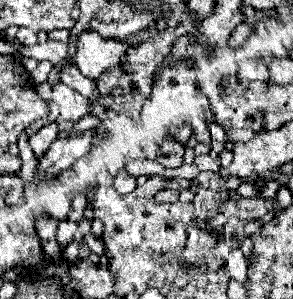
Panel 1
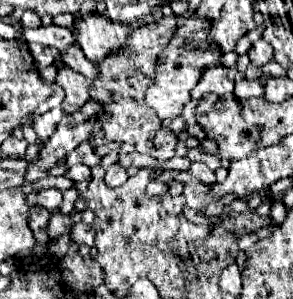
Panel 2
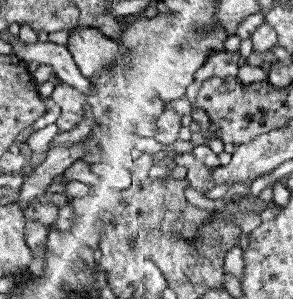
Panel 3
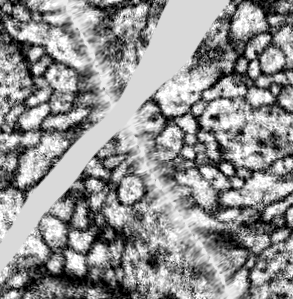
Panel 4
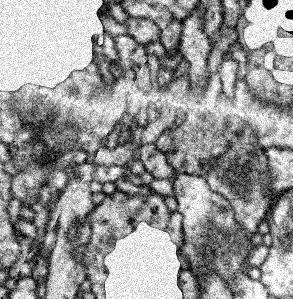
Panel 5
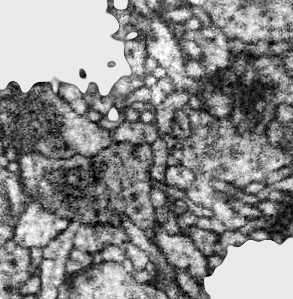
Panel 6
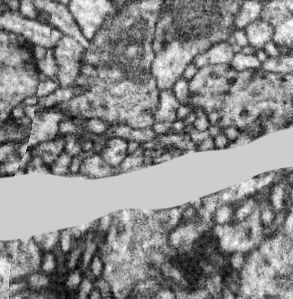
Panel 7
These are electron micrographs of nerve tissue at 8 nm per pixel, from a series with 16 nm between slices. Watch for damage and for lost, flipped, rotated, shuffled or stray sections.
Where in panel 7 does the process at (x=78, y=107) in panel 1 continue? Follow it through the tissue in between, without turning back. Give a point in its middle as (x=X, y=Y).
(x=68, y=55)

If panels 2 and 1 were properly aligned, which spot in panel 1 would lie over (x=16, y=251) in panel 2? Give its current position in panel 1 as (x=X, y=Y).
(x=25, y=259)

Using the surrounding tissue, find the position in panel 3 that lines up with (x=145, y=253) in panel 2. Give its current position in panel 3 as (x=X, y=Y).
(x=149, y=236)

